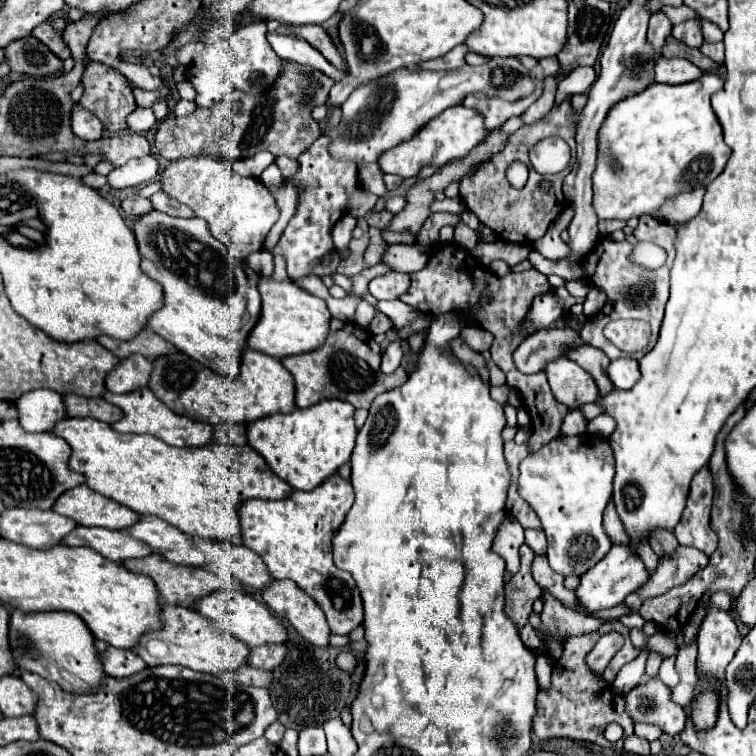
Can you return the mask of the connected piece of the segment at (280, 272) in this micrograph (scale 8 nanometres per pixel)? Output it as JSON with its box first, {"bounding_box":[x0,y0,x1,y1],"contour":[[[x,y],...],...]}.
{"bounding_box":[272,255,288,281],"contour":[[[276,255],[274,256],[274,272],[272,274],[272,278],[277,281],[283,281],[288,278],[286,271],[286,263],[282,256]]]}

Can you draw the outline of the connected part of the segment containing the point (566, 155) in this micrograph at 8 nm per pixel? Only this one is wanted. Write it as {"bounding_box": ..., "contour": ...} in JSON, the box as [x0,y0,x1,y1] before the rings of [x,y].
{"bounding_box":[530,137,570,175],"contour":[[[560,137],[542,139],[530,149],[530,161],[540,175],[560,173],[570,163],[570,147]]]}

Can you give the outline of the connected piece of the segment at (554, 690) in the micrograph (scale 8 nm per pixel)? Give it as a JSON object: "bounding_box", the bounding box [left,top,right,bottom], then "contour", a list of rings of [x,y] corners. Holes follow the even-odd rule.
{"bounding_box":[534,623,639,749],"contour":[[[606,623],[602,625],[602,629],[594,631],[594,633],[588,633],[588,635],[580,635],[580,637],[570,637],[570,641],[566,641],[564,645],[564,655],[562,659],[554,665],[552,669],[552,687],[548,691],[542,691],[538,693],[538,713],[534,717],[534,735],[540,739],[540,741],[550,741],[550,739],[558,739],[558,737],[564,737],[564,739],[572,739],[572,741],[588,741],[588,743],[594,743],[594,745],[600,745],[600,747],[614,747],[614,749],[622,749],[622,739],[632,735],[634,733],[634,725],[630,721],[630,717],[626,715],[624,711],[624,701],[620,695],[616,695],[610,685],[612,681],[616,679],[618,671],[622,665],[626,665],[628,661],[632,661],[636,655],[639,655],[639,649],[637,649],[632,643],[630,643],[630,637],[628,637],[628,629],[620,623]],[[608,631],[616,631],[624,637],[624,645],[622,649],[614,655],[614,659],[608,663],[606,671],[602,673],[604,677],[604,683],[600,683],[596,679],[596,675],[586,667],[584,663],[584,657],[586,653],[596,645],[596,641],[608,633]],[[610,723],[618,723],[624,727],[624,735],[620,741],[616,743],[610,743],[606,741],[604,737],[604,729],[606,725]]]}

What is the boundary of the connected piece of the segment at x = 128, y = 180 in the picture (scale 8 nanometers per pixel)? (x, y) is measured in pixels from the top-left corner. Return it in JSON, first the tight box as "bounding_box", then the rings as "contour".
{"bounding_box":[108,155,158,189],"contour":[[[152,155],[130,159],[126,165],[116,167],[108,175],[108,183],[114,189],[126,189],[126,187],[136,187],[142,183],[148,183],[154,179],[158,171],[158,161]]]}

